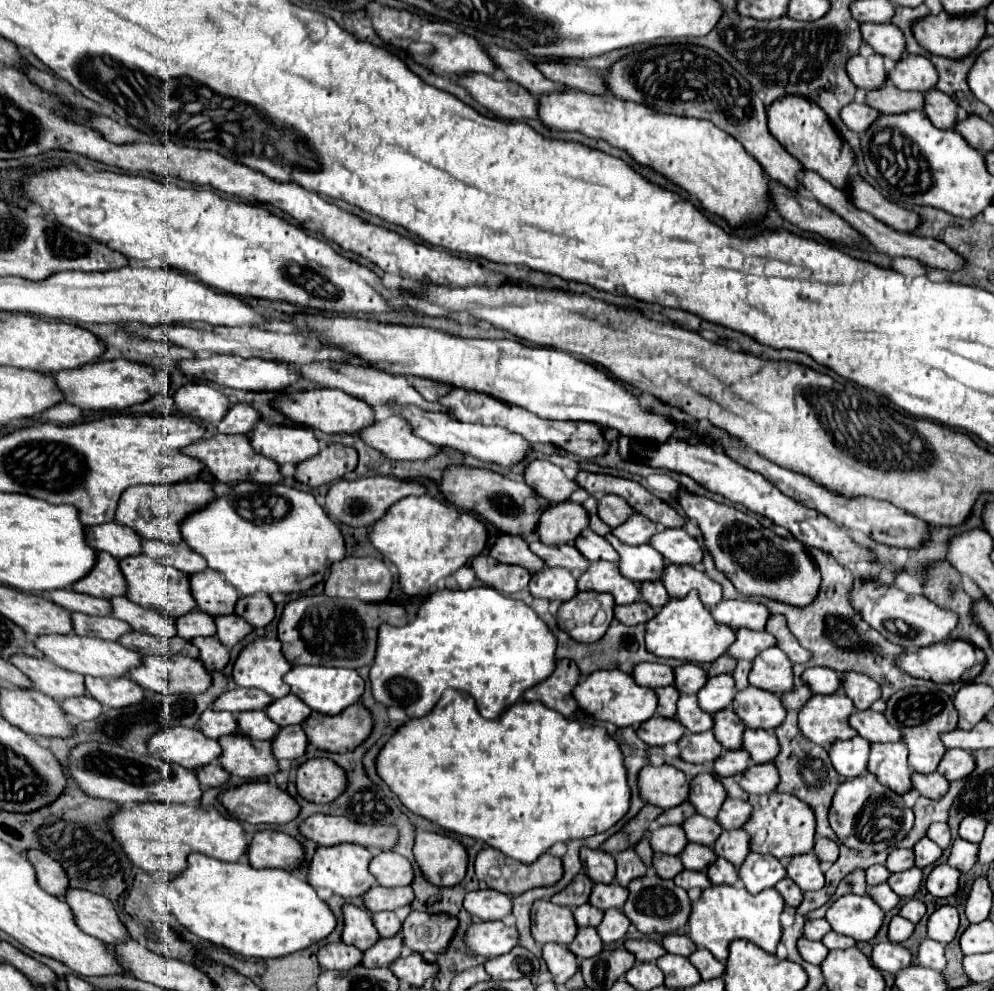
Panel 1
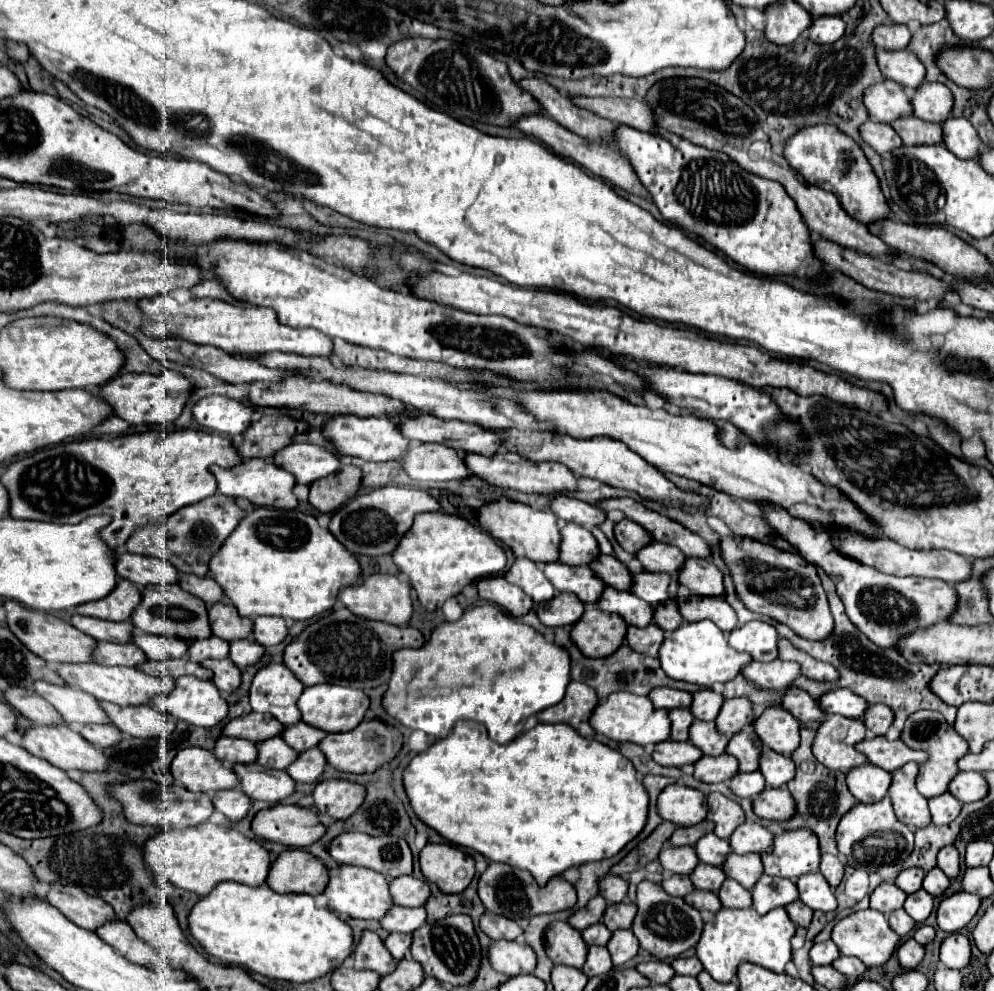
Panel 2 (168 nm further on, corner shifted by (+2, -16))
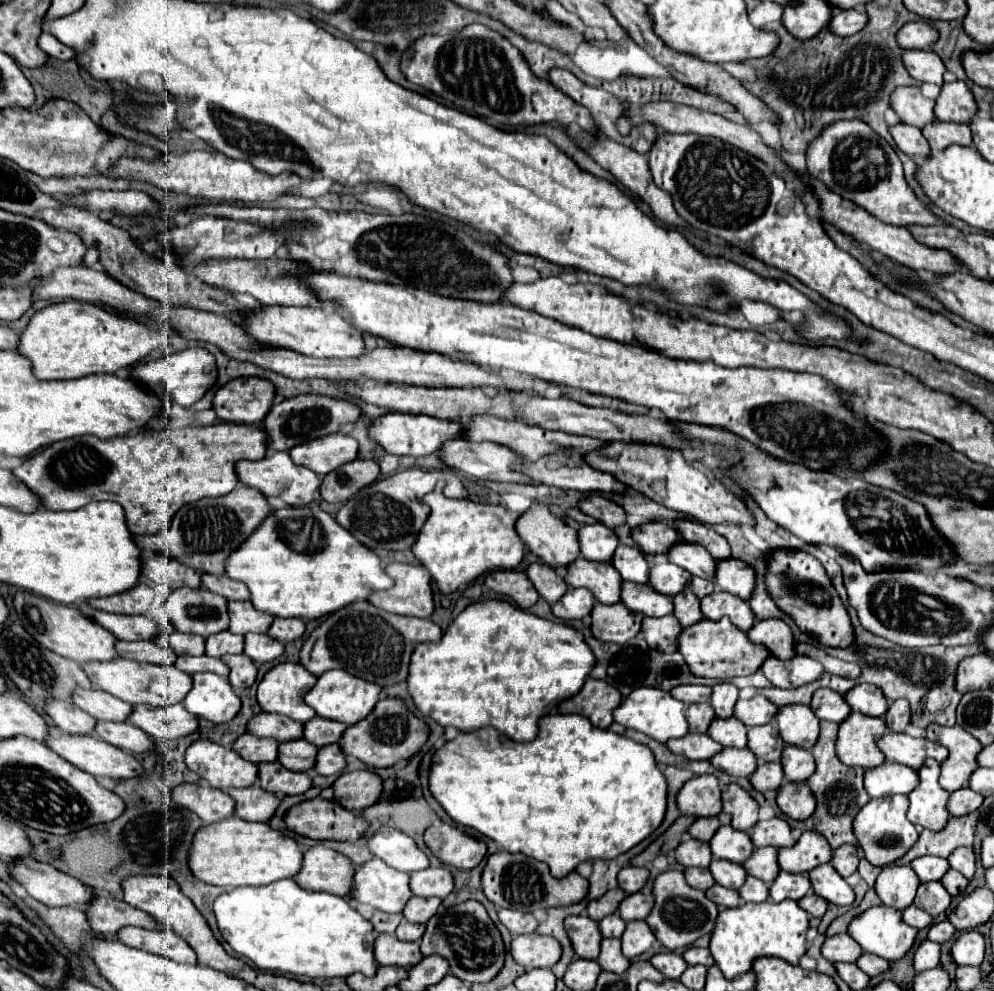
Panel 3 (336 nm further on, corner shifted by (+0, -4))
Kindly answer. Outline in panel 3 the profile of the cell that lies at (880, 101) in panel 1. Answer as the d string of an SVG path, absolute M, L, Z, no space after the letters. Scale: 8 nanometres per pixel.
M933 120L921 132L927 138L927 142L929 142L929 146L931 146L933 152L943 150L943 148L947 148L951 144L971 146L971 130L969 130L967 124L951 124L951 122Z

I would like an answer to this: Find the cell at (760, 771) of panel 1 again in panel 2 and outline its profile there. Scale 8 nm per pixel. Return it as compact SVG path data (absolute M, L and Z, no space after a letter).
M765 788L761 796L755 798L755 814L765 820L789 820L797 812L795 798L787 788Z

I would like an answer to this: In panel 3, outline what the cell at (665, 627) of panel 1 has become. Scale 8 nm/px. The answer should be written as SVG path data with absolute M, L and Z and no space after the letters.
M705 618L699 624L693 624L691 628L683 628L683 632L679 634L677 650L685 658L691 672L695 672L695 676L717 678L717 680L731 680L733 676L747 676L755 672L763 664L763 660L769 656L769 650L765 646L747 640L747 634L735 628L731 620L727 618L719 622Z

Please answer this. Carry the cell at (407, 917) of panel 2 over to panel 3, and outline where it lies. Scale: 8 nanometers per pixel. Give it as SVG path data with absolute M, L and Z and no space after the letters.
M411 896L411 900L403 908L403 916L407 922L419 922L425 924L439 908L441 900L439 898L419 898Z

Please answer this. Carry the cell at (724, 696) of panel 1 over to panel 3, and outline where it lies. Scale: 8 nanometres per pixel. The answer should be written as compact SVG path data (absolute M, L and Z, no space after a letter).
M759 694L751 700L739 698L737 704L735 704L735 718L741 720L747 728L771 722L775 712L777 712L777 706L771 704L765 696L759 696Z

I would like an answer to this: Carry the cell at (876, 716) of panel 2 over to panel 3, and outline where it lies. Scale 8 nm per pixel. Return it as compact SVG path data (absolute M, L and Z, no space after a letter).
M893 700L887 714L885 714L885 724L893 732L903 732L903 728L909 724L909 702L907 700Z

